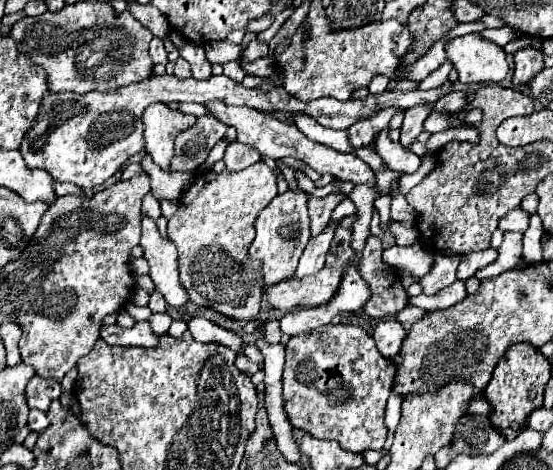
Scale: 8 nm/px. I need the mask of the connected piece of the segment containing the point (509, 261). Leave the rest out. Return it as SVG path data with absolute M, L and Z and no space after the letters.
M505 232L503 244L501 244L499 250L497 250L497 252L499 252L497 260L491 262L489 266L485 266L483 270L479 270L479 272L477 272L477 278L479 278L479 280L483 280L483 278L493 278L493 276L499 276L501 272L511 270L511 268L517 264L519 256L521 256L521 248L523 248L521 238L523 238L523 234L519 234L519 232Z

